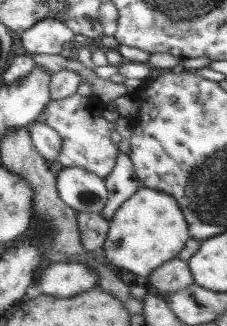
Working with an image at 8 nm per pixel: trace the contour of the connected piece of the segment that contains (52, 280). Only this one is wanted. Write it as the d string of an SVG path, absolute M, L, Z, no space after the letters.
M59 261L43 268L36 282L43 294L57 298L69 298L81 294L99 284L99 276L95 269L85 268L87 265Z

